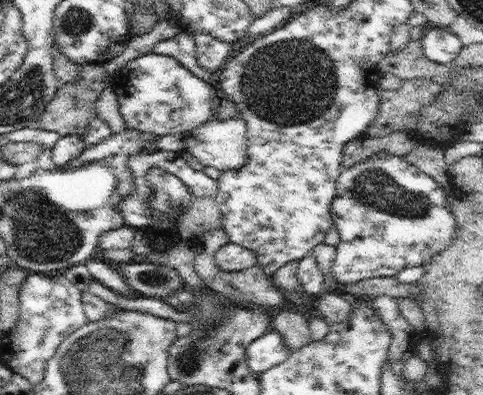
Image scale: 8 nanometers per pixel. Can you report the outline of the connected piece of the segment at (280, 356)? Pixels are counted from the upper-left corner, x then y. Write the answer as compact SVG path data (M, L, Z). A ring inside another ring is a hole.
M273 330L257 337L246 348L247 362L253 374L260 374L286 361L291 352L282 334Z

